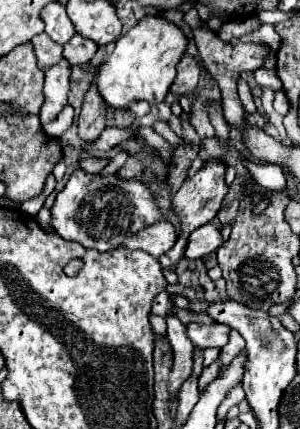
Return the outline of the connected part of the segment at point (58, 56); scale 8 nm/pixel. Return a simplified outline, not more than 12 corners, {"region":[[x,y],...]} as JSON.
{"region":[[45,32],[35,36],[35,48],[41,70],[63,60],[61,44],[53,42]]}

